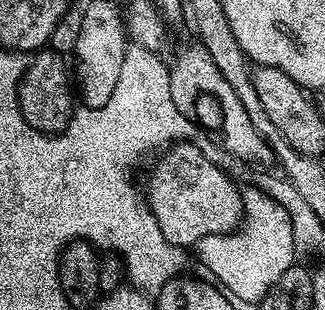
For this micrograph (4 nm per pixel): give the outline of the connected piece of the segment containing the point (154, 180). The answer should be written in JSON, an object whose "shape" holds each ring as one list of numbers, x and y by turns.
{"shape":[[173,143,155,158,156,166,148,177,146,200,162,235,170,243,181,247,192,247,198,239,206,235,224,235,234,233,244,219,244,198,241,190,220,170,221,166,211,156,203,153,196,143]]}

